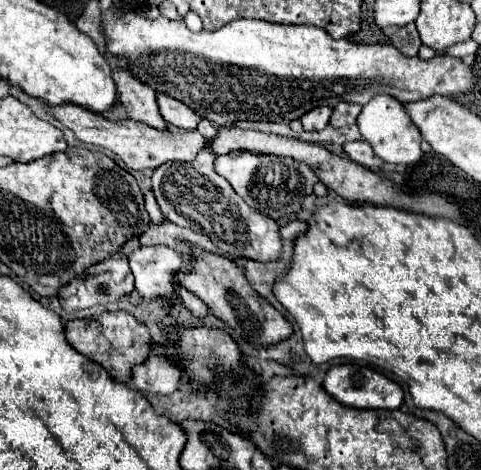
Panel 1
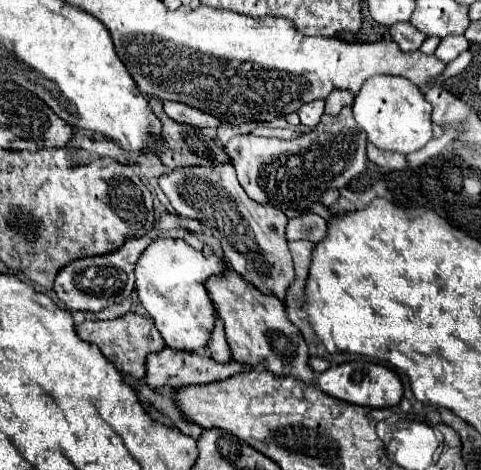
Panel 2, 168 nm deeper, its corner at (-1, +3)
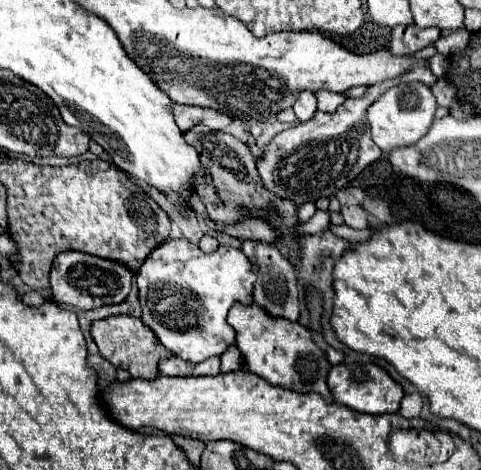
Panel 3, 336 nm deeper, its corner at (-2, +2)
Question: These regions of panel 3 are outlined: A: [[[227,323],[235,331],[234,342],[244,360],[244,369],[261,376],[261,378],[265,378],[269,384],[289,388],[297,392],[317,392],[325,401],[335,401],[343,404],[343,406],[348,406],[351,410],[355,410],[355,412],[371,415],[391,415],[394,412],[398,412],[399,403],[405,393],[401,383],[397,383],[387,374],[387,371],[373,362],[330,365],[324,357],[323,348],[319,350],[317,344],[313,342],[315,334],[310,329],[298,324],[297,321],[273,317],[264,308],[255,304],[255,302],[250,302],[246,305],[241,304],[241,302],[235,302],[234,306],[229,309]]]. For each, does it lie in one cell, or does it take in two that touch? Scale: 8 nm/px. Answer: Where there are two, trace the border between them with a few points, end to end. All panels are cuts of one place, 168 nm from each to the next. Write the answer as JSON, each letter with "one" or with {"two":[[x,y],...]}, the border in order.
{"A":{"two":[[331,365],[326,375],[326,385],[334,400]]}}

